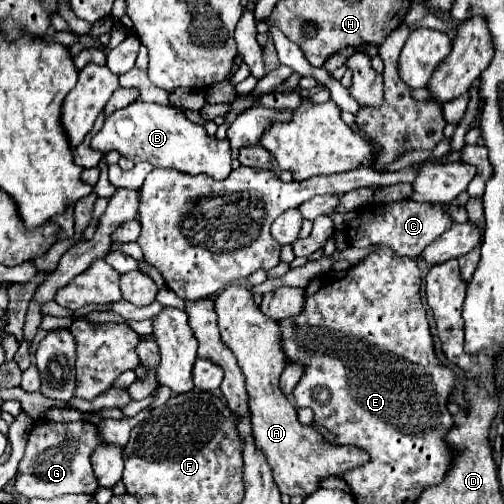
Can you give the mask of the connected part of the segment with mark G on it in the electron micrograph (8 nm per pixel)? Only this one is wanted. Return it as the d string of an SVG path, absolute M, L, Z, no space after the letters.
M39 420L29 438L25 456L19 462L19 472L15 476L15 490L25 498L55 498L63 494L95 494L99 488L91 466L93 450L103 444L97 434L97 426L91 422L45 422Z

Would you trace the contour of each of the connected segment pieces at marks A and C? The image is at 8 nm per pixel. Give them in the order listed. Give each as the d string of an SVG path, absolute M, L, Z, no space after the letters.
M231 284L229 288L225 288L215 302L215 312L219 316L221 340L233 352L245 376L255 444L265 452L267 462L273 470L273 480L279 486L281 494L313 494L315 490L319 490L321 478L339 476L369 460L363 450L355 446L331 446L313 426L299 424L293 404L279 388L279 376L287 366L287 356L281 346L279 324L267 318L259 310L259 306L255 306L253 296L247 288L239 284Z
M399 200L389 204L373 202L357 208L357 216L347 226L347 236L355 248L367 248L381 242L391 246L399 256L417 258L427 244L431 244L451 226L453 226L453 220L447 214L445 204L427 204L427 202L421 204L413 200Z

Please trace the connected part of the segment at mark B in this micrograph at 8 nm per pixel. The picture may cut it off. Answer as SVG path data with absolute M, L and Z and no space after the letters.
M135 100L123 110L115 110L105 118L103 128L91 138L91 148L107 154L117 150L133 162L149 162L153 168L169 168L185 174L207 174L213 180L223 180L231 174L231 148L227 140L217 140L205 134L205 128L193 124L181 110L167 104L147 104Z

